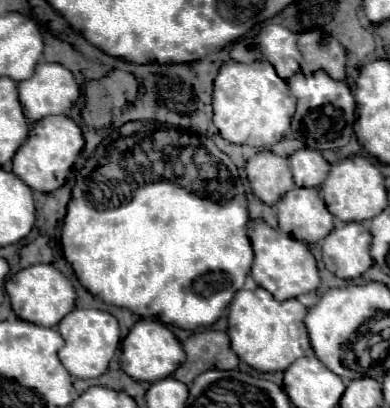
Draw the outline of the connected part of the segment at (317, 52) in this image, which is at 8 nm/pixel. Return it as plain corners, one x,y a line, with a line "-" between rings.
305,31
299,35
302,55
301,71
305,75
323,69
333,79
345,79
345,49
343,45
323,31

